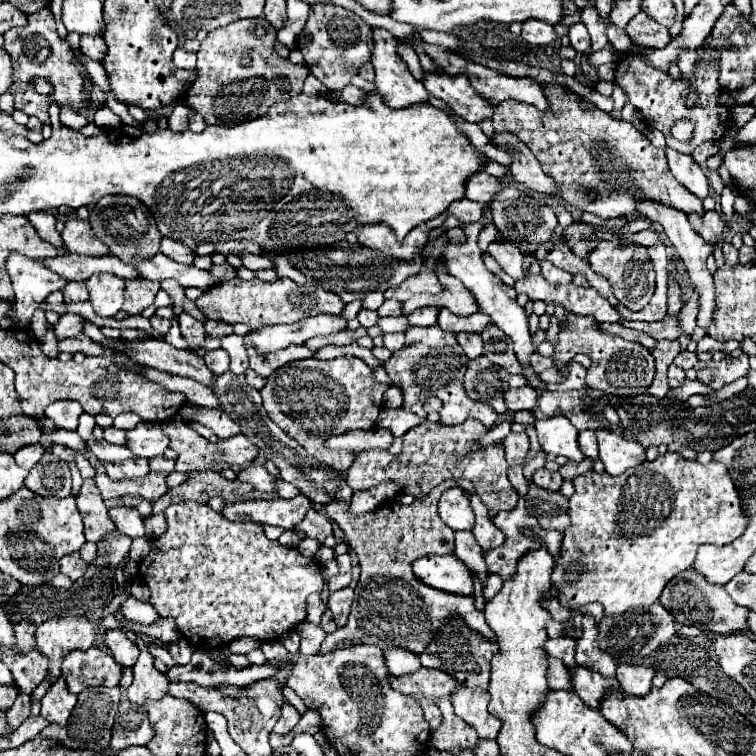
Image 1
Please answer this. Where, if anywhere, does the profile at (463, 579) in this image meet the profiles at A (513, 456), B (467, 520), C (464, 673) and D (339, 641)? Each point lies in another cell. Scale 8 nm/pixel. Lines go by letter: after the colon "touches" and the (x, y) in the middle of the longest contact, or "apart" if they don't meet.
A: apart
B: apart
C: apart
D: touches (431, 585)

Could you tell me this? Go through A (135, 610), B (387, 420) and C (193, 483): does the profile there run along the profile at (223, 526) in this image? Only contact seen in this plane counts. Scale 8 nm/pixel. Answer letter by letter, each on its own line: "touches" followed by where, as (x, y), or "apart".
A: touches (154, 608)
B: apart
C: touches (184, 501)

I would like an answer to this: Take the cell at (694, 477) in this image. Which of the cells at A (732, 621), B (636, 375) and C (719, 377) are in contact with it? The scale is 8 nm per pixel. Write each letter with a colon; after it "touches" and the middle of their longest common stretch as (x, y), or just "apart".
A: touches (671, 579)
B: apart
C: apart

